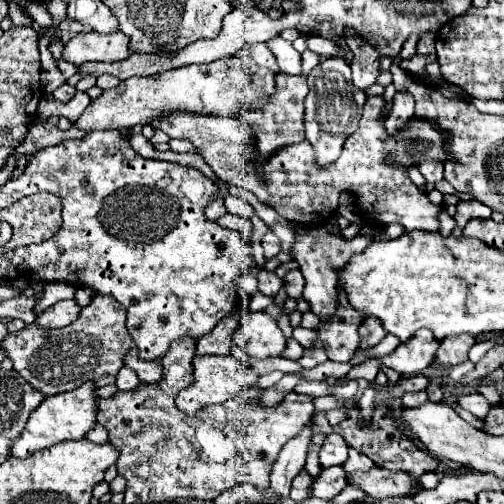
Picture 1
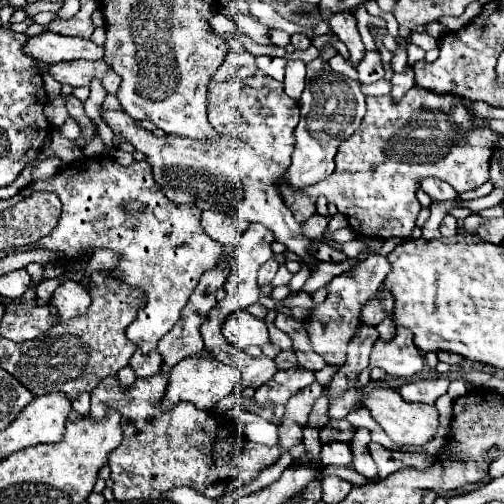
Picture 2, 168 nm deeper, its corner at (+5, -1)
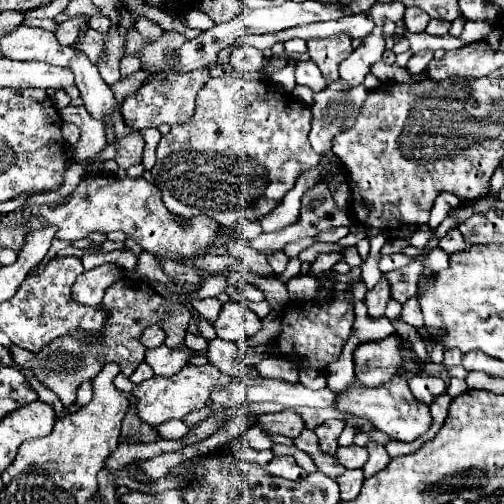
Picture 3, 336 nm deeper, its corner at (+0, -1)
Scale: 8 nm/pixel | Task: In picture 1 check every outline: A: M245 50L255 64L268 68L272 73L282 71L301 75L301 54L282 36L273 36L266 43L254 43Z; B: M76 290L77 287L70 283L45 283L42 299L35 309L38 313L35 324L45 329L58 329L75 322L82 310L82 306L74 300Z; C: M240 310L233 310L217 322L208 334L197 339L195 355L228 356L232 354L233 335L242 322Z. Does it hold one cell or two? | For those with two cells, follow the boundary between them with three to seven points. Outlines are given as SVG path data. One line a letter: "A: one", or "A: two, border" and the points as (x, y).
A: two, border (266, 43), (265, 45), (275, 59), (278, 70)
B: two, border (73, 298), (69, 297), (56, 301), (38, 313)
C: one

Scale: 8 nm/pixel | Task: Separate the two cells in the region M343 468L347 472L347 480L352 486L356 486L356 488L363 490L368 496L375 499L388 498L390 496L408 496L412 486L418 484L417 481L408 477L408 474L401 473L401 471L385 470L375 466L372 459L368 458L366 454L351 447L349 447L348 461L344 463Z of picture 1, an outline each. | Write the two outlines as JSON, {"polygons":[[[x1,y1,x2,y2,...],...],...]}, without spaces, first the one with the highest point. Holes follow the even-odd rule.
{"polygons":[[[349,447,349,458,343,467,347,474,355,471,367,472,367,470,371,470,372,467,374,467,372,459,368,458,363,452]],[[375,465,367,472,355,471,347,474,347,480,375,499,408,496,412,486,418,484,408,474,385,470]]]}

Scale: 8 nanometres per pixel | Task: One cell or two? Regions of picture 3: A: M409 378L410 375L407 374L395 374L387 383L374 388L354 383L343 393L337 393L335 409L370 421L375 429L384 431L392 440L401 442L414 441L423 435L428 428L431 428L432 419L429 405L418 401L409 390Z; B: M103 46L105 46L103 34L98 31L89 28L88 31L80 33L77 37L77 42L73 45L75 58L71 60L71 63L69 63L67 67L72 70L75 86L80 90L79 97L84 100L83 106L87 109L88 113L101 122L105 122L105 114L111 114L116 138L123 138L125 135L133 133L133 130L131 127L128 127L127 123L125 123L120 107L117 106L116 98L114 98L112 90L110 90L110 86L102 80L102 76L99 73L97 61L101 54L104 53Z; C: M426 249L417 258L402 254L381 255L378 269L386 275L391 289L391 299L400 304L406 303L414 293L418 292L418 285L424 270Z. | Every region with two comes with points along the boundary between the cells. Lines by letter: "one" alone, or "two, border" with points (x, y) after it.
A: one
B: two, border (76, 43), (78, 48), (96, 64)
C: two, border (414, 260), (399, 266), (384, 273)

